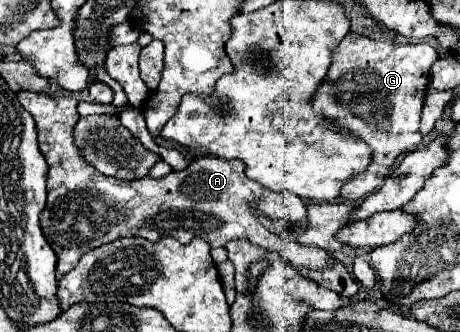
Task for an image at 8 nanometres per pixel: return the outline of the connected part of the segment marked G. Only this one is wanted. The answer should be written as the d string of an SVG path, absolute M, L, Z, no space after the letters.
M349 33L337 53L325 83L317 89L313 97L313 109L321 115L341 119L341 125L347 125L353 135L365 139L373 147L373 163L365 175L351 179L341 193L341 199L357 203L365 195L379 189L391 173L391 167L399 155L405 155L423 143L419 133L421 109L425 93L429 89L431 65L439 59L437 51L427 43L391 43L391 41L373 41L359 33Z

